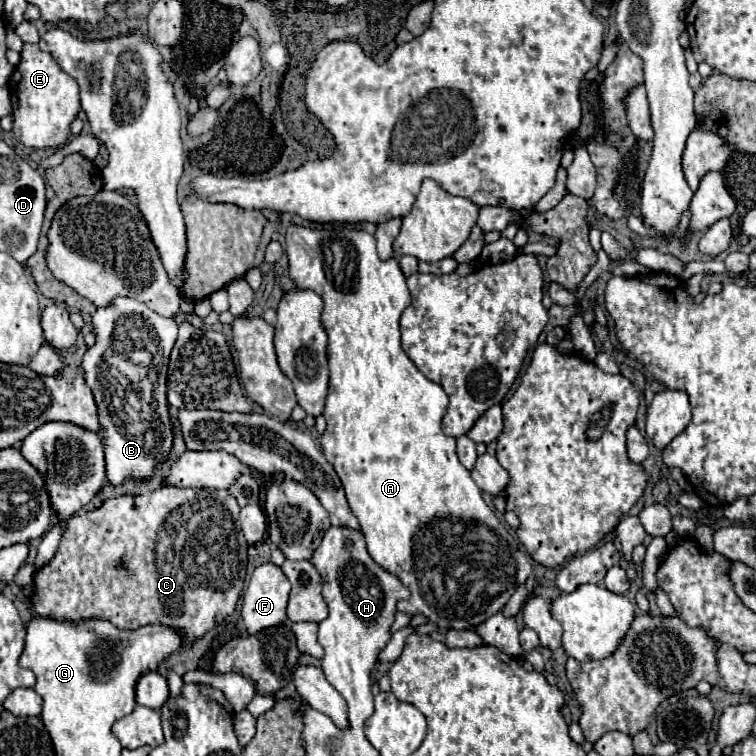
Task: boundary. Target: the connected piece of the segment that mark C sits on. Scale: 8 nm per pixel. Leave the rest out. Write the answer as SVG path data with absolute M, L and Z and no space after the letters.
M162 487L142 495L120 495L98 509L74 515L54 559L36 571L32 603L38 617L54 621L106 619L118 629L166 625L192 645L234 613L246 575L248 545L238 521L240 507L228 491Z

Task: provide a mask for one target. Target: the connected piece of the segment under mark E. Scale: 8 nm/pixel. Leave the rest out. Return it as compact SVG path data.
M24 43L22 59L12 73L8 83L12 97L12 117L14 117L14 135L26 147L32 149L58 149L72 139L70 125L80 113L80 85L78 81L62 71L58 61L38 49L38 45Z

